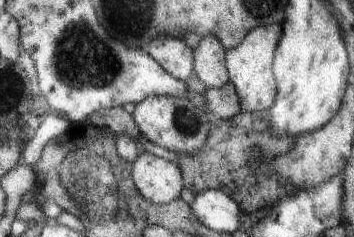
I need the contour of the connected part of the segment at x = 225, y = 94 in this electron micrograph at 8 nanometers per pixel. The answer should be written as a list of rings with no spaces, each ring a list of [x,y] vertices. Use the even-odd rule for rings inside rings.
[[[232,82],[219,88],[207,87],[205,94],[208,112],[216,117],[228,120],[242,112],[241,98]]]

